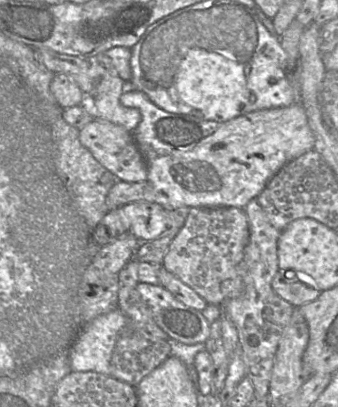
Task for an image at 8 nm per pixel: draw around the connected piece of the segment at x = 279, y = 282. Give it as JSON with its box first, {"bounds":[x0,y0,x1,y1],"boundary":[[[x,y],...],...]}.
{"bounds":[272,269,322,307],"boundary":[[[280,269],[273,278],[272,289],[294,307],[314,301],[322,292],[301,282],[293,271]]]}

